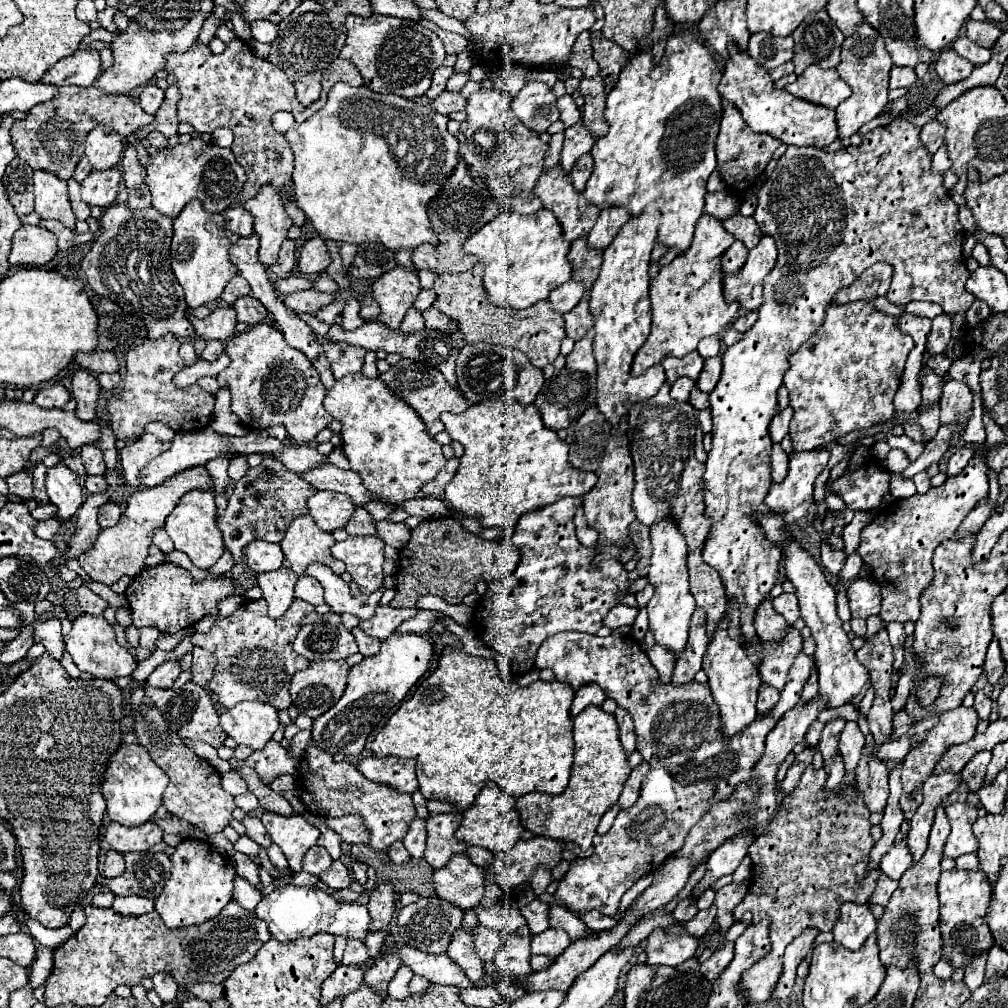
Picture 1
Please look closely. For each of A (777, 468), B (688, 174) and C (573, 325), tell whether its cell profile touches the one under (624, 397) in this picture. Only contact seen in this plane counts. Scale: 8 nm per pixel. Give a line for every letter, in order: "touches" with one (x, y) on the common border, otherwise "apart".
A: apart
B: touches (660, 217)
C: touches (589, 311)

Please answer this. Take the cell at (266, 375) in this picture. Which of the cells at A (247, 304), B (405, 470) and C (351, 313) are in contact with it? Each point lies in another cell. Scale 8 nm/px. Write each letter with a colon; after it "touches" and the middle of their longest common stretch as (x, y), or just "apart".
A: touches (256, 323)
B: touches (326, 408)
C: apart

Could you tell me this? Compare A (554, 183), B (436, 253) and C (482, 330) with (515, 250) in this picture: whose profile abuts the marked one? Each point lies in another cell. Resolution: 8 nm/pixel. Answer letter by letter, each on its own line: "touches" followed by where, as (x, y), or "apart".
A: touches (558, 222)
B: touches (474, 233)
C: touches (500, 305)

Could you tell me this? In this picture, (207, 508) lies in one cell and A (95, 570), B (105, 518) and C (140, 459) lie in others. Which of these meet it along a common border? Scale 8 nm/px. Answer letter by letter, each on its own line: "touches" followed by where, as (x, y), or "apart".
A: touches (179, 500)
B: apart
C: apart

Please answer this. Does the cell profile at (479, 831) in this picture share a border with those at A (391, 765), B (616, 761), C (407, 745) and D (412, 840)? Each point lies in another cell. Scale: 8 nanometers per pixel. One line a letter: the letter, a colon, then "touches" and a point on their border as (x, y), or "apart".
A: apart
B: touches (519, 814)
C: touches (497, 785)
D: apart

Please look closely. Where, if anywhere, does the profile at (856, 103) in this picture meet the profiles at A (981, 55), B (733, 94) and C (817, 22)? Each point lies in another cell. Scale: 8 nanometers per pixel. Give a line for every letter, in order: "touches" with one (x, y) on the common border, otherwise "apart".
A: apart
B: touches (836, 122)
C: touches (839, 53)

